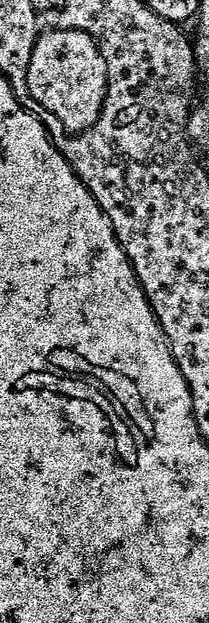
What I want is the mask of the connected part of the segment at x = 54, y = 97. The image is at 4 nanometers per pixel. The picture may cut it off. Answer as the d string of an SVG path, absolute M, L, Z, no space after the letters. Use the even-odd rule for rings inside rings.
M51 28L41 33L36 41L28 64L28 97L36 100L50 116L56 117L63 133L87 131L94 119L102 119L98 111L106 107L106 99L121 100L119 88L104 89L110 69L100 55L102 49L95 37L79 29ZM84 97L92 101L92 105L88 105L88 117L84 117Z

